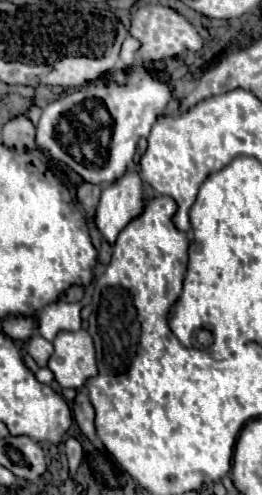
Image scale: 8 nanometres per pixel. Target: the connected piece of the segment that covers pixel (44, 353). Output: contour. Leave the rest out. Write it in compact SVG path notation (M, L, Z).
M32 336L28 340L28 354L36 360L38 366L46 366L50 356L52 356L52 352L54 352L54 346L52 346L52 342L46 342L46 338Z

